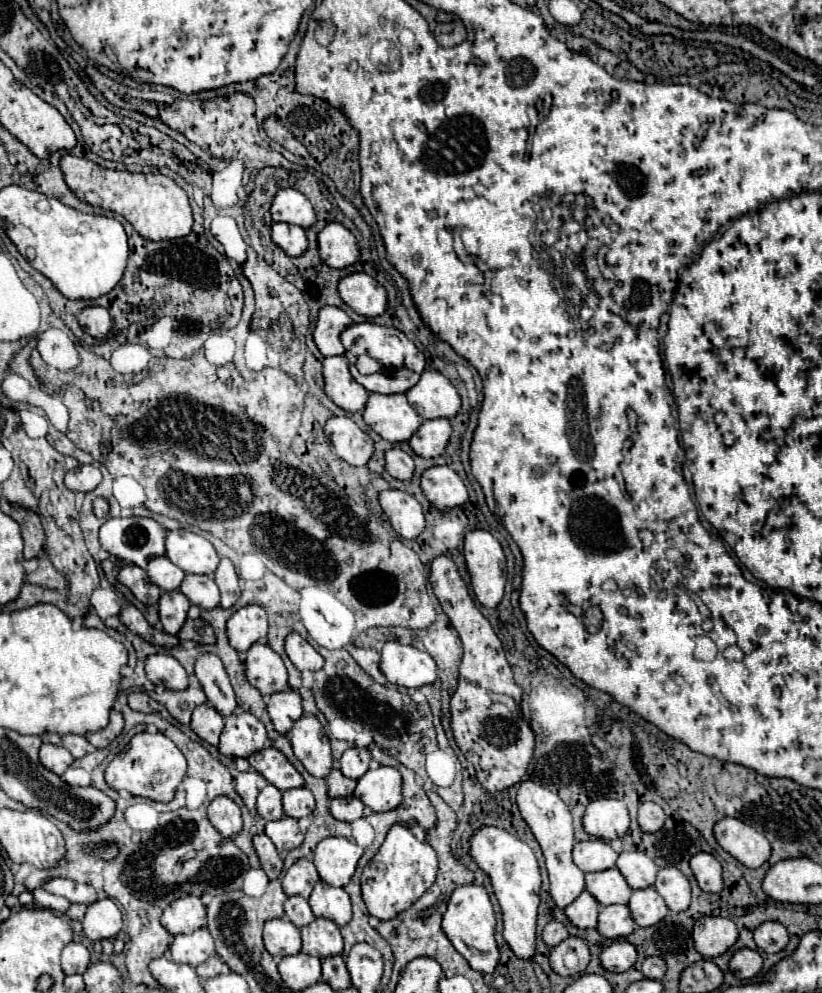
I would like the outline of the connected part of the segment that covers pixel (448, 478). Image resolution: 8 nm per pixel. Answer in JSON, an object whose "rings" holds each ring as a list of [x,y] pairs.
{"rings":[[[449,466],[427,468],[421,474],[421,490],[439,512],[461,506],[469,498],[463,480]]]}

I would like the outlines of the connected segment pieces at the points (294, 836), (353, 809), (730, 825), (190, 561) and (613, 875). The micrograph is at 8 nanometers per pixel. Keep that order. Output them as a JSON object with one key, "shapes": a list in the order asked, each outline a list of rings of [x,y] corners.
{"shapes":[[[[283,816],[281,820],[275,822],[267,822],[265,834],[271,838],[277,852],[289,852],[303,842],[303,834],[297,828],[297,820],[289,816]]],[[[355,796],[329,800],[329,812],[333,814],[333,818],[337,818],[341,822],[353,822],[353,820],[361,818],[363,808],[365,808],[363,802],[359,802],[359,798],[355,798]]],[[[721,818],[713,826],[713,834],[719,846],[747,868],[759,868],[771,856],[771,844],[767,838],[739,818]]],[[[189,530],[167,532],[165,556],[177,564],[183,572],[211,576],[219,564],[219,556],[213,544]]],[[[609,868],[603,872],[585,874],[585,890],[601,904],[627,904],[631,896],[631,888],[627,886],[625,878],[619,874],[617,868]]]]}

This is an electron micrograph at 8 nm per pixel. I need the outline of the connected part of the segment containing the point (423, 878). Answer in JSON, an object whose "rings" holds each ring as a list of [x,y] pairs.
{"rings":[[[393,824],[385,842],[361,874],[361,894],[369,914],[379,920],[395,918],[435,882],[437,870],[439,866],[435,850],[427,842],[417,840],[407,824]]]}

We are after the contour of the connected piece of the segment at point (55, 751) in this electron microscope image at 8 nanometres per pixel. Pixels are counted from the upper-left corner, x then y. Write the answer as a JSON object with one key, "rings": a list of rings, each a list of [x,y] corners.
{"rings":[[[43,744],[39,750],[39,762],[49,768],[51,772],[55,772],[57,776],[61,776],[67,766],[71,766],[75,758],[63,748],[63,746],[51,746],[51,744]]]}

